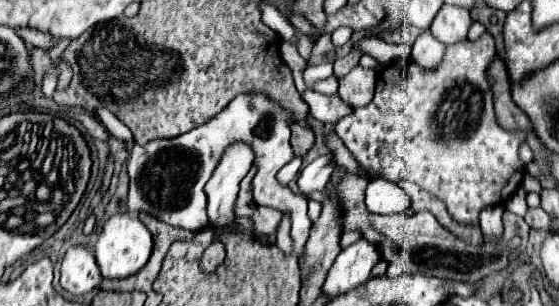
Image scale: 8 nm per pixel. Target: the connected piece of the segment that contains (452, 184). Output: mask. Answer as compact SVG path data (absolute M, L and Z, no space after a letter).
M486 31L476 41L462 39L454 45L446 45L442 65L436 65L434 69L422 69L410 59L386 63L376 75L374 99L364 107L356 107L350 115L336 123L336 133L354 155L358 167L368 175L394 183L402 179L416 183L426 193L444 201L456 223L478 227L480 211L488 205L506 203L524 177L518 147L526 135L504 131L494 117L492 91L486 79L486 69L494 51L494 37Z

